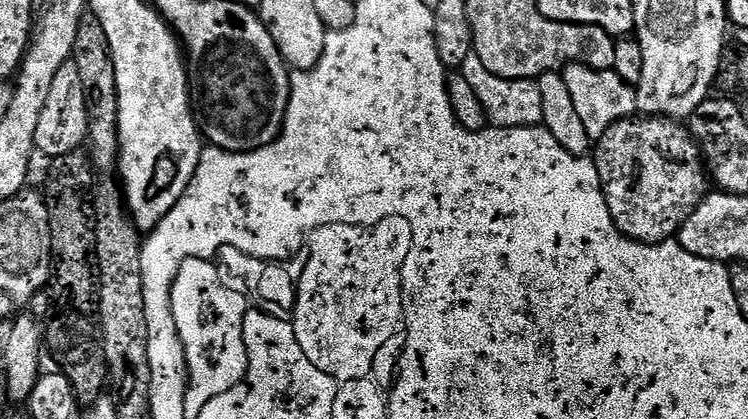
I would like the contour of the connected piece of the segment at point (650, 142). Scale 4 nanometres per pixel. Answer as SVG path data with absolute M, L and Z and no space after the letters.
M629 118L619 120L617 124L610 126L610 130L606 130L606 134L602 134L600 140L595 141L594 159L596 161L600 185L604 191L604 197L608 203L608 209L617 230L623 236L627 236L629 240L638 240L642 244L663 244L665 240L673 239L686 222L686 218L690 218L690 214L694 214L694 210L710 191L710 177L706 171L705 161L702 159L700 145L693 140L689 129L683 123L675 120L665 120L663 118Z

